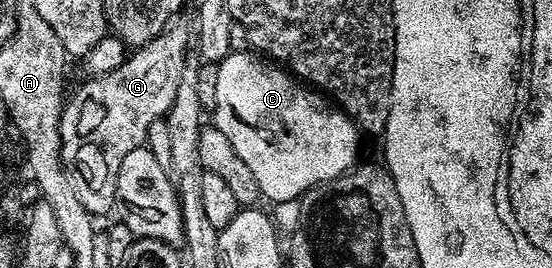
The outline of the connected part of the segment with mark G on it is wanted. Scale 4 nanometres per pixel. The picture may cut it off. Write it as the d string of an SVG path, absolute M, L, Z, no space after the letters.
M171 24L169 27L162 30L162 34L159 37L154 37L147 45L135 48L132 55L127 56L126 62L120 67L113 69L111 73L103 73L101 75L91 76L91 81L86 81L78 90L74 93L74 98L65 102L62 110L62 122L60 123L60 139L62 140L62 163L66 166L67 173L72 175L72 184L78 191L78 198L83 207L86 208L87 213L91 215L97 215L97 213L106 213L109 209L113 210L116 205L116 187L118 186L118 176L120 175L120 163L124 163L124 158L127 157L128 151L136 151L143 148L147 144L146 132L154 125L154 120L165 118L169 113L172 103L176 99L176 91L180 87L180 79L182 78L182 72L184 67L188 63L188 57L186 57L186 44L191 44L192 37L186 34L186 29L182 25Z

